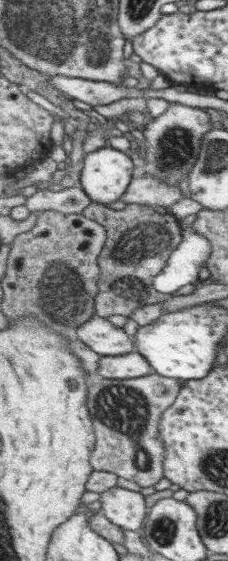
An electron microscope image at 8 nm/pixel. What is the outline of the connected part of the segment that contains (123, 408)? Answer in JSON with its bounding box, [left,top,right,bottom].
[88,374,185,488]

